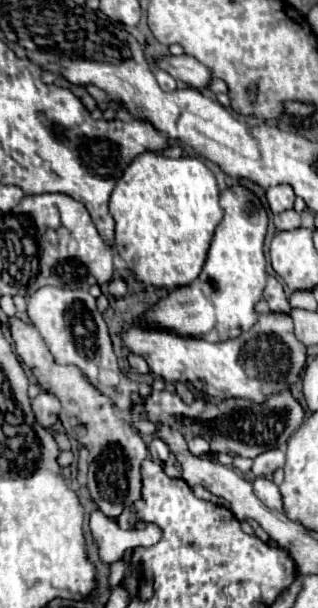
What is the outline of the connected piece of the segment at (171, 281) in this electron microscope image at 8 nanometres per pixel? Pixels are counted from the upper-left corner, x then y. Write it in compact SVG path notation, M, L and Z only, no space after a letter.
M159 152L135 156L111 194L109 212L115 218L119 256L141 282L169 290L199 276L213 232L223 218L213 172L199 158L165 158Z

